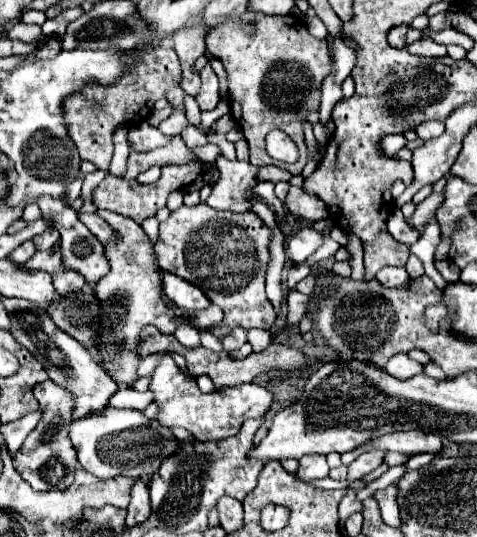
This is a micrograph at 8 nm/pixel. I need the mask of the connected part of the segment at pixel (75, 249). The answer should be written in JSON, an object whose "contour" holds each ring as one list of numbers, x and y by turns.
{"contour":[[40,196,36,200,36,204,40,206,42,216,49,220,54,228,58,228,58,232,62,234,62,252,64,252,64,264,66,268,70,270,76,270,80,272,88,282,94,282,94,280,100,280,108,270,110,270,110,264,108,264,108,258,104,254,104,248,102,244,96,240,96,236,78,220,76,212,66,204,66,200,60,200,60,198,52,198,52,196]]}

